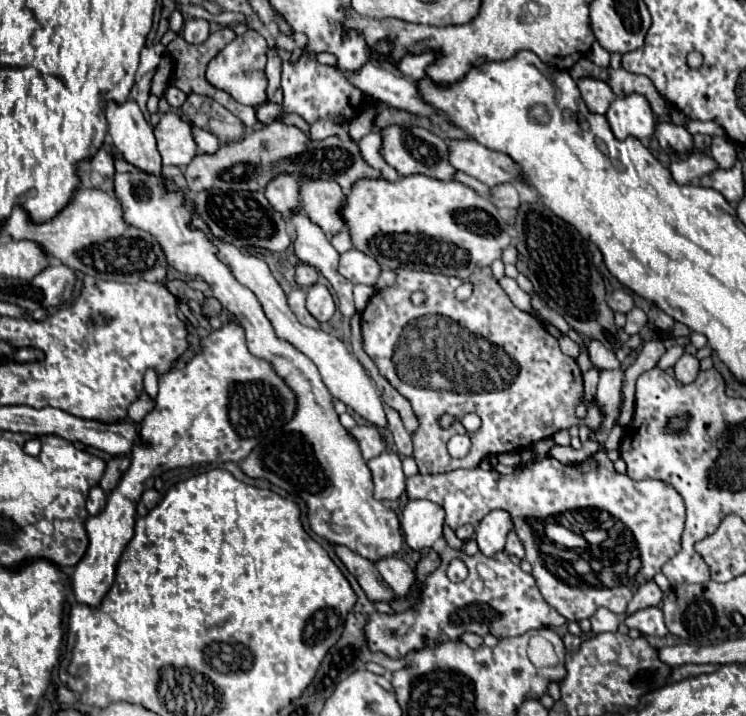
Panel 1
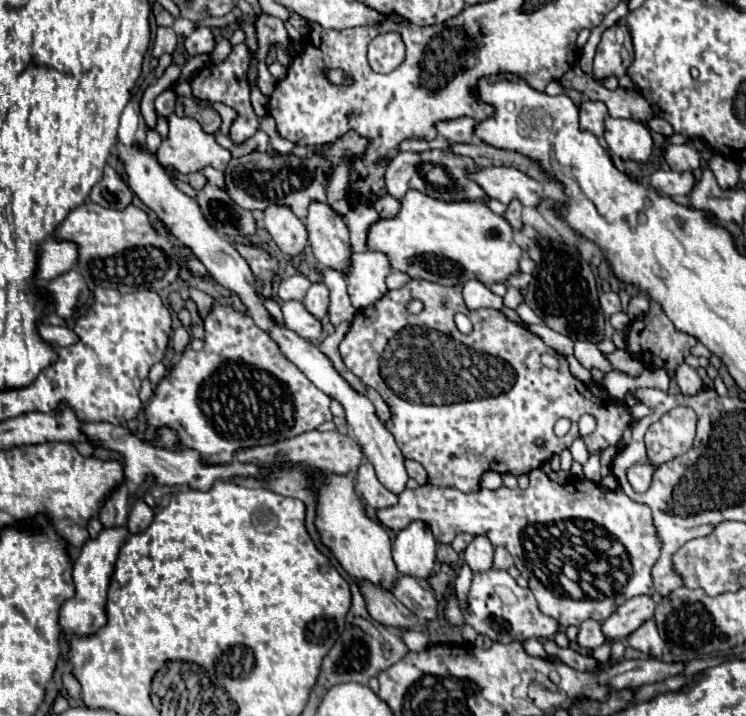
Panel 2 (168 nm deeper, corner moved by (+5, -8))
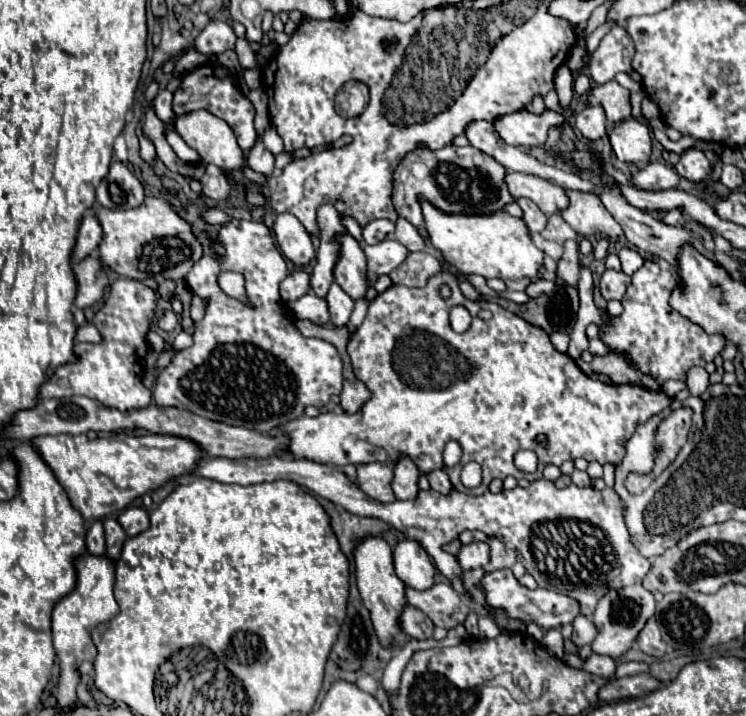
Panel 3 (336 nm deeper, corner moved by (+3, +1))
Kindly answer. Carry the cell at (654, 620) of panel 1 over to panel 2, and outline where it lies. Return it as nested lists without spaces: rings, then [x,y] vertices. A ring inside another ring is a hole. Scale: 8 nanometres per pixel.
[[[646,620],[636,632],[632,632],[626,638],[626,642],[634,650],[640,650],[640,652],[644,652],[644,654],[648,654],[652,658],[660,658],[662,656],[662,650],[664,650],[664,642],[658,636],[658,630],[656,630],[654,620]]]

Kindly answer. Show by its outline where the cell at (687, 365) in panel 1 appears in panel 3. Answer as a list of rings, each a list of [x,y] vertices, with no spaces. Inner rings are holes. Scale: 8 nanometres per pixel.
[[[692,367],[688,371],[688,379],[686,379],[686,385],[688,385],[688,391],[692,395],[702,395],[706,389],[708,389],[708,373],[704,367]]]

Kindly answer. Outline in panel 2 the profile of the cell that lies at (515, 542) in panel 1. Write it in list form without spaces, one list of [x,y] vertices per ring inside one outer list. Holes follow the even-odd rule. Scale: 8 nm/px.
[[[504,546],[494,548],[494,568],[496,570],[508,570],[514,566],[514,560],[510,556],[510,552]]]

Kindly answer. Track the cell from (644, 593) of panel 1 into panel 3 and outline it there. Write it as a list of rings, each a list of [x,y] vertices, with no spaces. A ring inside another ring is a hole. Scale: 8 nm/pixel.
[[[642,585],[610,589],[598,601],[596,611],[594,611],[594,625],[598,629],[598,637],[592,643],[592,651],[618,659],[622,653],[626,653],[630,649],[638,631],[646,625],[646,621],[652,615],[654,615],[654,595],[648,589],[644,589]]]

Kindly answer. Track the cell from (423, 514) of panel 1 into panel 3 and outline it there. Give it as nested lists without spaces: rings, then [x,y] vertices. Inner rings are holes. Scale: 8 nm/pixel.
[[[414,539],[398,541],[394,547],[394,567],[408,587],[428,589],[434,583],[436,567],[426,549]]]

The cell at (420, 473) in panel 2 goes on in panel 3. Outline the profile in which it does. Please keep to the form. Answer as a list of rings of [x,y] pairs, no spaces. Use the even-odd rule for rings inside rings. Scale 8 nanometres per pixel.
[[[434,469],[434,471],[428,471],[428,473],[426,473],[426,477],[428,477],[430,487],[432,487],[434,491],[448,493],[448,491],[452,489],[450,479],[448,479],[448,475],[446,475],[446,471],[444,471],[444,469]]]

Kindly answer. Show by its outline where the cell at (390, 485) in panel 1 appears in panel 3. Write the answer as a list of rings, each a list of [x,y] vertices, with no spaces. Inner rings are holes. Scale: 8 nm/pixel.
[[[362,463],[358,465],[358,485],[360,489],[380,501],[380,503],[390,503],[394,501],[394,493],[390,487],[390,477],[392,477],[392,467],[388,463]]]

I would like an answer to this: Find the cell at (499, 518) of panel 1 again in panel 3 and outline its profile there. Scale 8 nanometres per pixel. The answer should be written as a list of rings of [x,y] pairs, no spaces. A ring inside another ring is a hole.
[[[474,541],[470,545],[462,545],[458,553],[458,563],[462,569],[474,569],[474,567],[488,569],[488,563],[490,563],[488,541]]]

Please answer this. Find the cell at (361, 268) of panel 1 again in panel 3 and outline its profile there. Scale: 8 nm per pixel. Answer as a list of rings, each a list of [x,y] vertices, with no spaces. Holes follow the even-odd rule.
[[[380,241],[376,245],[364,245],[364,253],[368,259],[368,291],[364,295],[366,301],[372,301],[376,291],[376,281],[382,275],[388,275],[392,269],[396,269],[408,255],[408,249],[398,241]]]

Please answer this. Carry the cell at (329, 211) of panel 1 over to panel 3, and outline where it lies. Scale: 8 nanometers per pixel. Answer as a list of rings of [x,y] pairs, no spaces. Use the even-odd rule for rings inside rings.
[[[338,233],[336,243],[340,251],[334,265],[334,279],[352,299],[360,299],[366,293],[366,255],[350,233]]]

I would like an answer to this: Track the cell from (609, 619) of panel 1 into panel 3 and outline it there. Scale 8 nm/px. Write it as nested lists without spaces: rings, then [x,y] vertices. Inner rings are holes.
[[[578,615],[576,619],[574,619],[574,635],[572,635],[572,641],[578,645],[578,647],[584,647],[584,645],[590,645],[594,639],[596,639],[596,635],[598,635],[598,629],[596,629],[596,625],[588,619],[588,617],[582,617],[582,615]]]

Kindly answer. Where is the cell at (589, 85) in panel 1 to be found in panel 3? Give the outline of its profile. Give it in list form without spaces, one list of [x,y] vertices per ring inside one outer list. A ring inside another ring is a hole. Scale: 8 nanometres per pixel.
[[[588,105],[582,113],[576,115],[576,127],[590,141],[600,139],[606,133],[606,113],[600,105]]]

